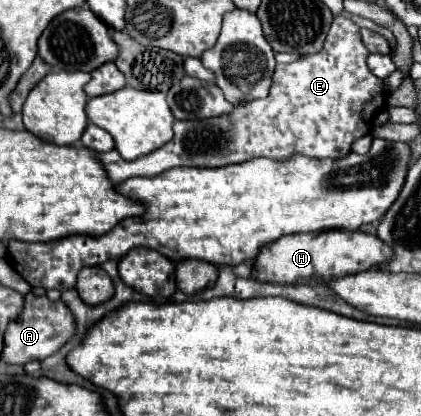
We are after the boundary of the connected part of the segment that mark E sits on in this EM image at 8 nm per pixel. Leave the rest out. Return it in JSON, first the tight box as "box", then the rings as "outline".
{"box":[96,17,386,183],"outline":[[[336,17],[328,35],[326,35],[326,41],[324,41],[324,49],[320,53],[314,53],[314,55],[306,55],[302,57],[300,61],[296,63],[290,63],[290,65],[276,65],[276,71],[274,71],[274,79],[272,79],[272,87],[270,87],[270,95],[266,99],[254,99],[250,103],[244,103],[244,107],[234,107],[234,111],[230,115],[222,115],[222,117],[214,117],[214,119],[204,119],[204,121],[174,121],[174,137],[170,143],[166,143],[164,147],[148,153],[146,157],[138,157],[134,161],[126,161],[118,155],[118,151],[108,151],[108,153],[96,153],[96,159],[102,163],[104,171],[106,171],[106,177],[112,181],[112,183],[122,183],[130,177],[156,177],[172,167],[224,167],[224,165],[232,165],[232,163],[244,163],[244,161],[250,161],[250,159],[256,159],[256,157],[268,157],[268,159],[274,159],[274,161],[286,161],[290,159],[292,155],[300,153],[300,155],[308,155],[308,157],[314,157],[314,159],[340,159],[344,155],[350,153],[350,145],[364,137],[368,131],[370,131],[370,123],[374,119],[374,115],[378,113],[378,109],[384,107],[386,103],[386,89],[382,85],[382,81],[378,81],[378,77],[374,77],[370,73],[370,69],[366,67],[366,57],[370,53],[366,51],[360,35],[358,35],[358,25],[352,23],[350,19],[346,17]]]}

